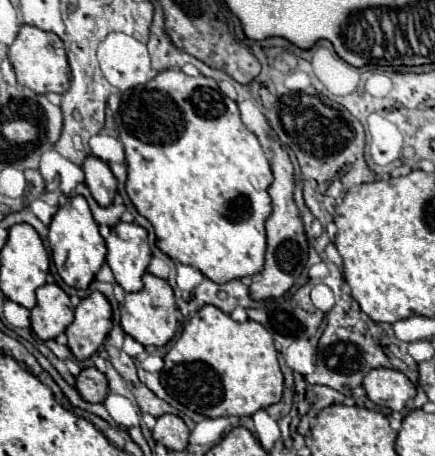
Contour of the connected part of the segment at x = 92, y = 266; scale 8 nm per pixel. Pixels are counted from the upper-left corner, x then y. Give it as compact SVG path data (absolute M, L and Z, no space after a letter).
M73 196L67 200L67 204L59 206L57 214L49 224L49 246L51 246L53 262L63 282L71 288L87 290L87 286L93 282L95 274L105 262L107 248L105 248L105 240L99 234L99 226L93 220L89 204L83 196Z

